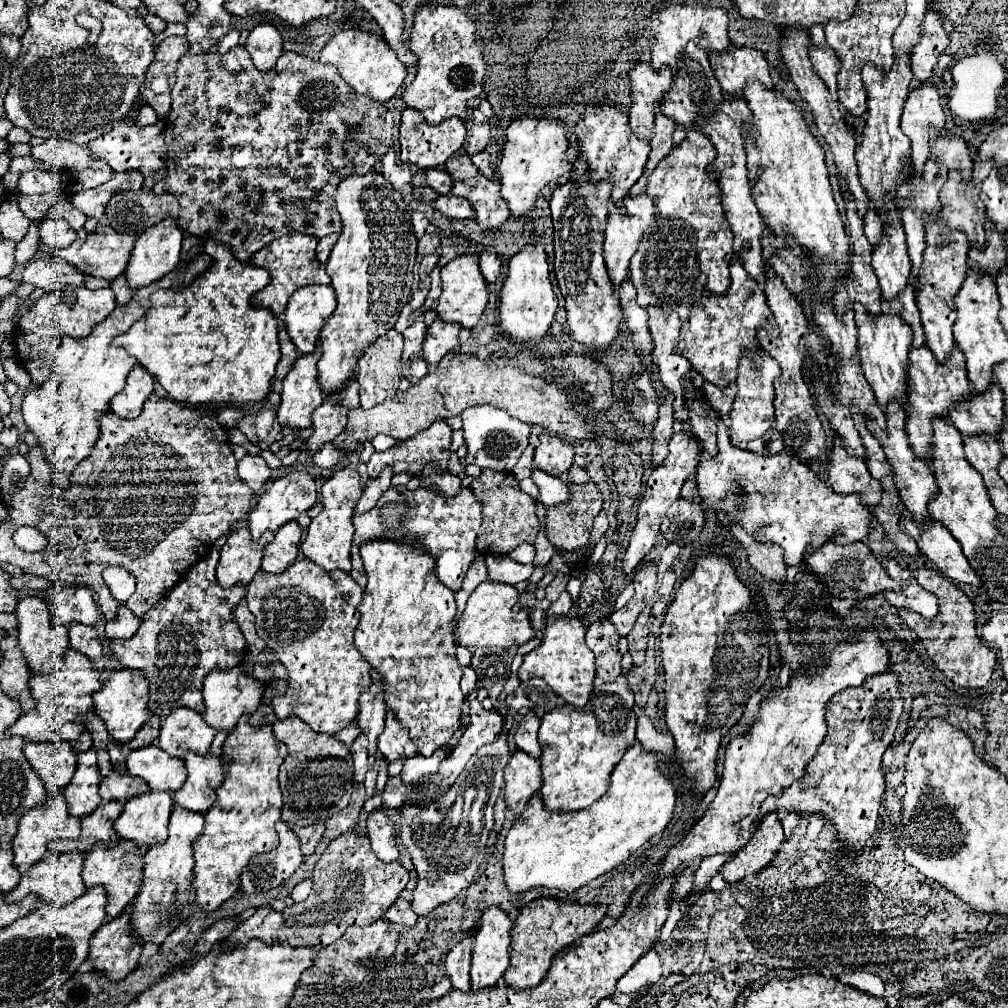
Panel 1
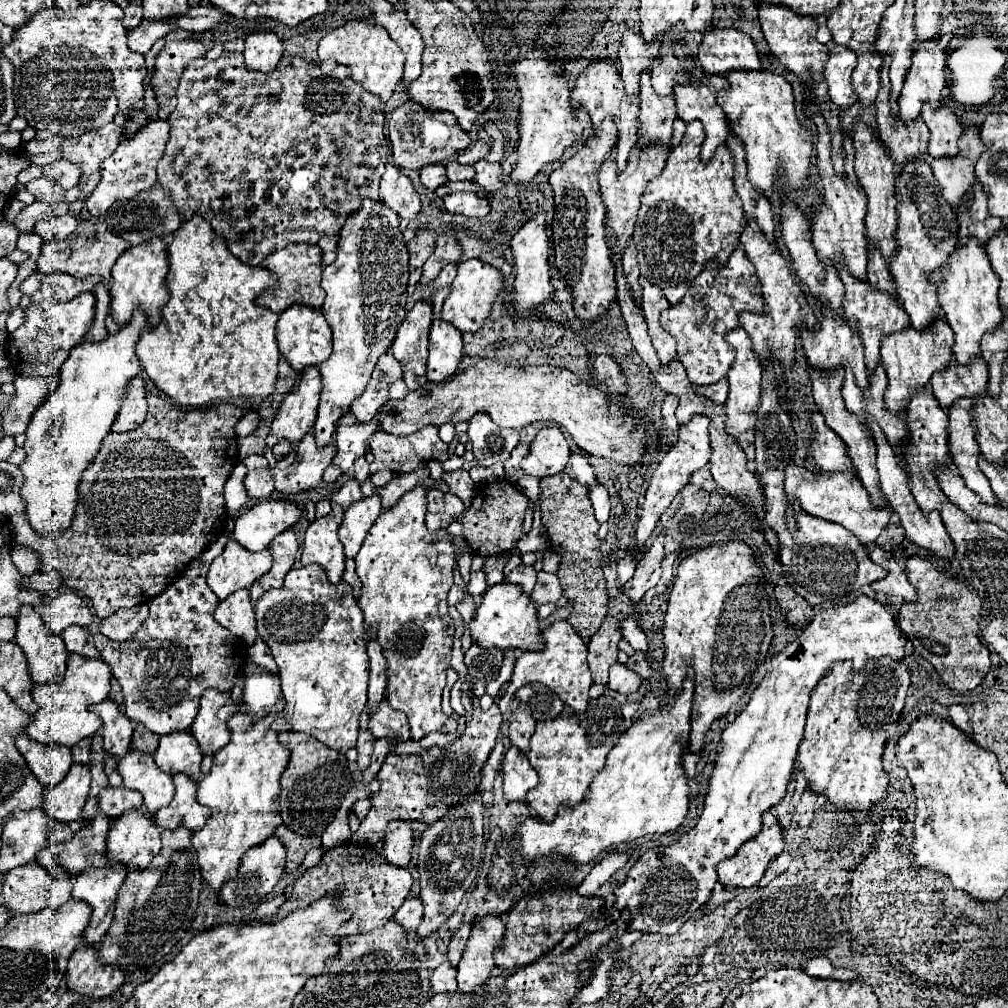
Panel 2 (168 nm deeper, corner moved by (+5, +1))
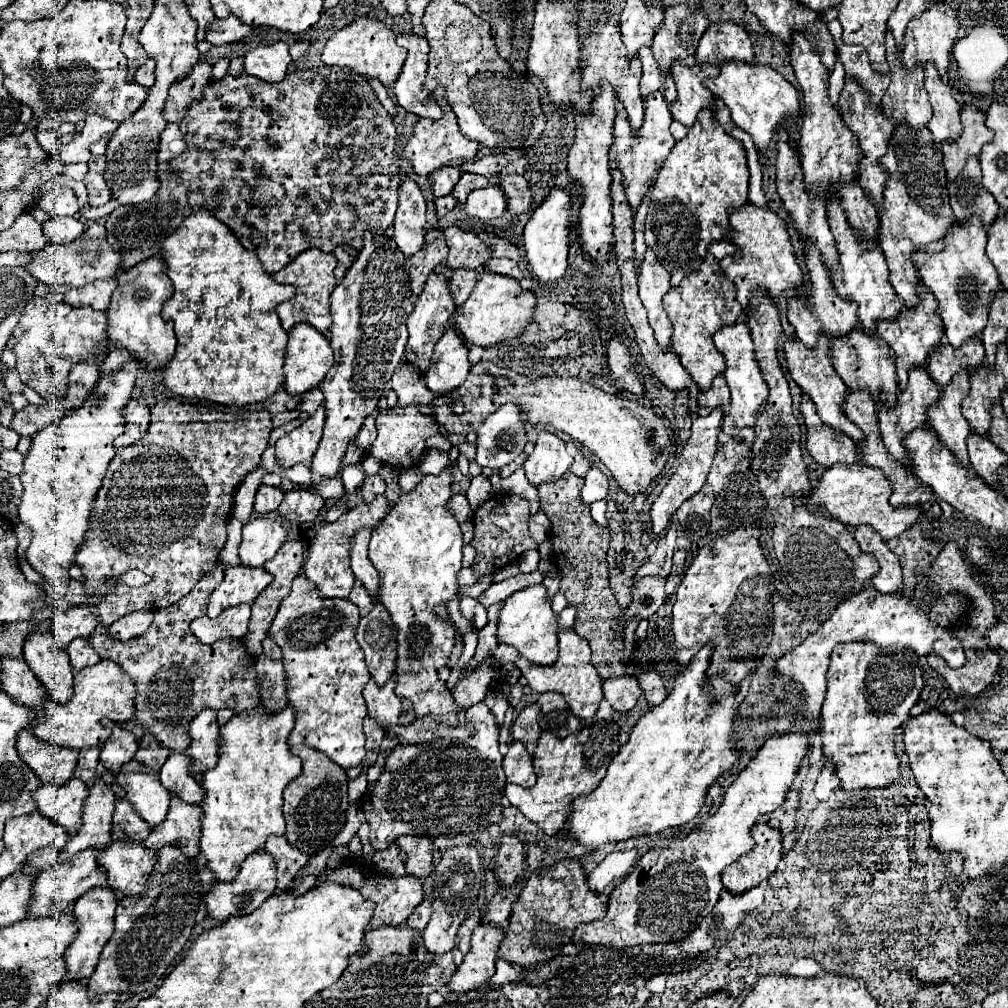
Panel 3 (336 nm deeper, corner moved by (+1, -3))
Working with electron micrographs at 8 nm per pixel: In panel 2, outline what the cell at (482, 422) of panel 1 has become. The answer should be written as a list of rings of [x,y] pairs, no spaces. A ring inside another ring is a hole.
[[[475,413],[467,421],[469,441],[473,445],[473,455],[479,465],[491,467],[495,463],[505,463],[511,451],[519,443],[519,431],[503,429],[491,421],[487,413]]]

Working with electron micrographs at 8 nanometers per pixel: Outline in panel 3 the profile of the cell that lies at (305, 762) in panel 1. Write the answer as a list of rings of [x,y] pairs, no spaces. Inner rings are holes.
[[[307,745],[291,747],[291,753],[295,753],[297,757],[301,757],[301,761],[303,761],[303,773],[295,781],[291,781],[291,785],[287,785],[287,789],[283,793],[283,817],[285,817],[285,823],[287,823],[285,839],[293,847],[297,847],[301,853],[307,853],[309,857],[313,857],[319,851],[323,851],[319,847],[331,845],[333,839],[341,833],[341,829],[345,825],[345,813],[347,813],[347,775],[325,753],[319,753],[317,749],[311,749]]]

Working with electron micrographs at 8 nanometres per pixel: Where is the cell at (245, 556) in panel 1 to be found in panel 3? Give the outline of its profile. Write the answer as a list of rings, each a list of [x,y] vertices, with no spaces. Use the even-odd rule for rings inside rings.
[[[243,565],[229,567],[225,571],[225,577],[221,585],[213,591],[207,615],[217,617],[221,615],[227,607],[237,607],[243,603],[253,603],[255,597],[269,585],[271,573],[265,569],[247,569]]]

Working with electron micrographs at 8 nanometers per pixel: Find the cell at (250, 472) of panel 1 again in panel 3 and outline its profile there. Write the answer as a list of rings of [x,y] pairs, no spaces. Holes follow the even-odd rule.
[[[261,485],[261,487],[259,487],[259,493],[257,493],[257,497],[255,497],[255,513],[257,513],[257,515],[273,513],[273,511],[277,511],[277,507],[281,505],[281,501],[283,501],[283,491],[281,491],[281,489]]]

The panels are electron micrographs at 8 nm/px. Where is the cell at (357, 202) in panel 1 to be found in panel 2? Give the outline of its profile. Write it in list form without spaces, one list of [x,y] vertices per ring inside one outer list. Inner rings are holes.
[[[363,201],[361,209],[351,213],[339,233],[337,243],[337,257],[331,265],[323,267],[323,281],[321,287],[325,289],[325,301],[323,301],[323,315],[333,329],[333,351],[327,361],[319,365],[319,375],[323,389],[319,393],[319,413],[315,419],[315,437],[317,443],[323,447],[331,441],[337,419],[349,411],[349,405],[355,397],[359,397],[367,385],[367,377],[371,377],[371,369],[375,367],[375,361],[379,359],[379,353],[383,349],[389,349],[391,341],[395,339],[397,327],[401,325],[403,317],[407,315],[407,247],[403,241],[403,233],[399,227],[399,215],[389,209],[383,201]]]

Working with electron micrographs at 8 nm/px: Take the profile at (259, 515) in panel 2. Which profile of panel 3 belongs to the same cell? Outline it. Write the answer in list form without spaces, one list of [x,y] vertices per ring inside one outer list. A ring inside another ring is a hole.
[[[257,517],[243,525],[239,543],[241,565],[263,567],[285,541],[285,527],[271,517]]]

